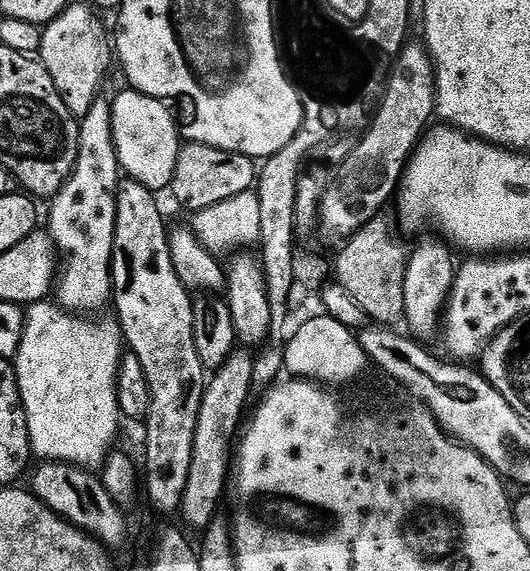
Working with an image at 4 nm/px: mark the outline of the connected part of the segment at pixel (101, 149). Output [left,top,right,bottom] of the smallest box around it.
[48,96,120,316]

